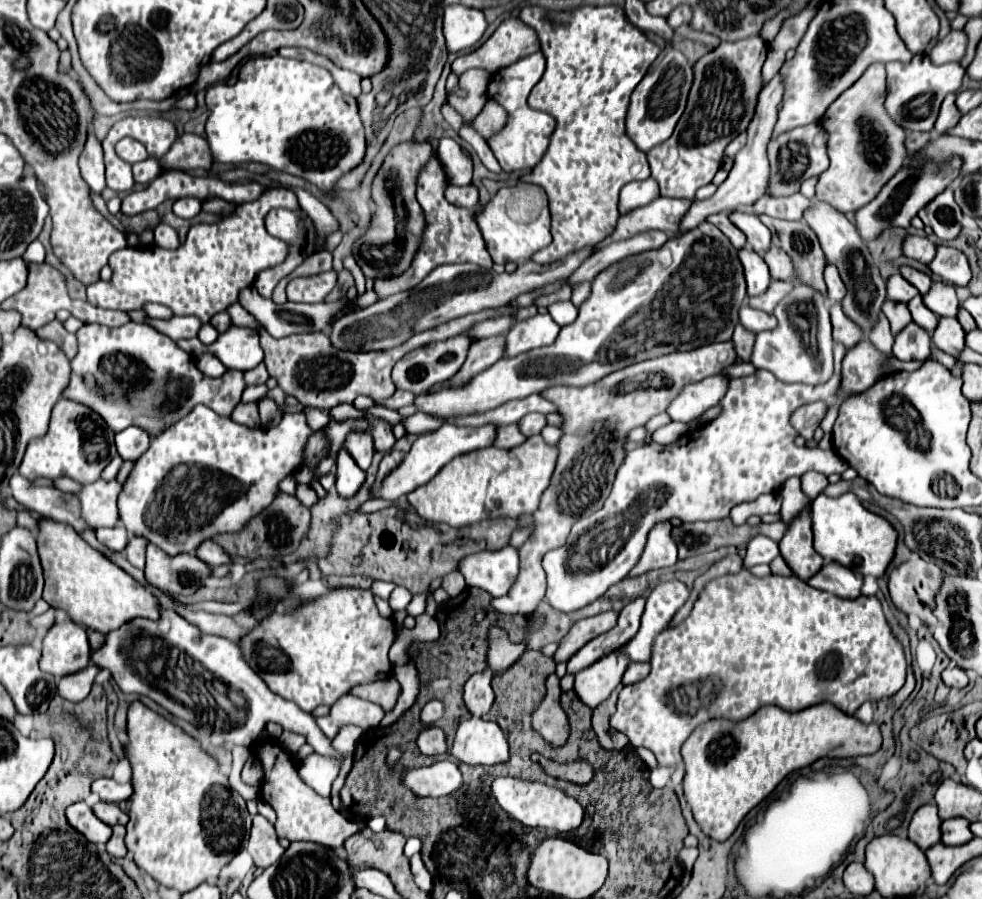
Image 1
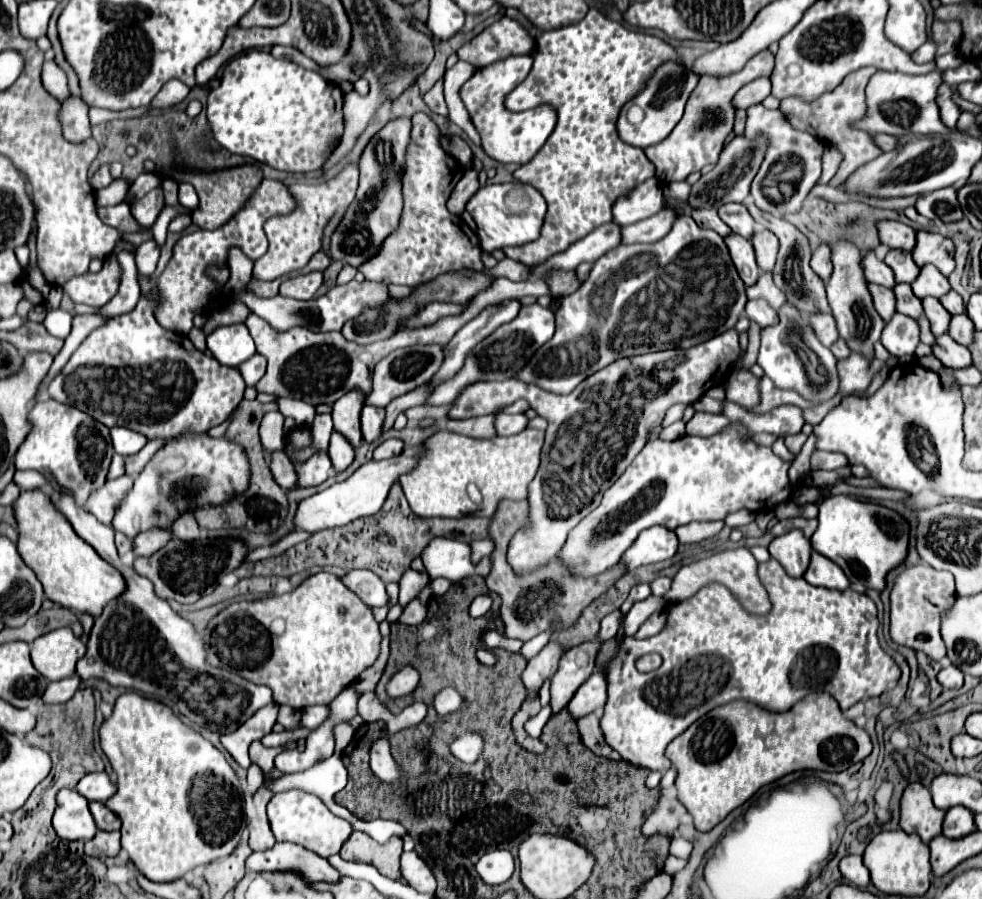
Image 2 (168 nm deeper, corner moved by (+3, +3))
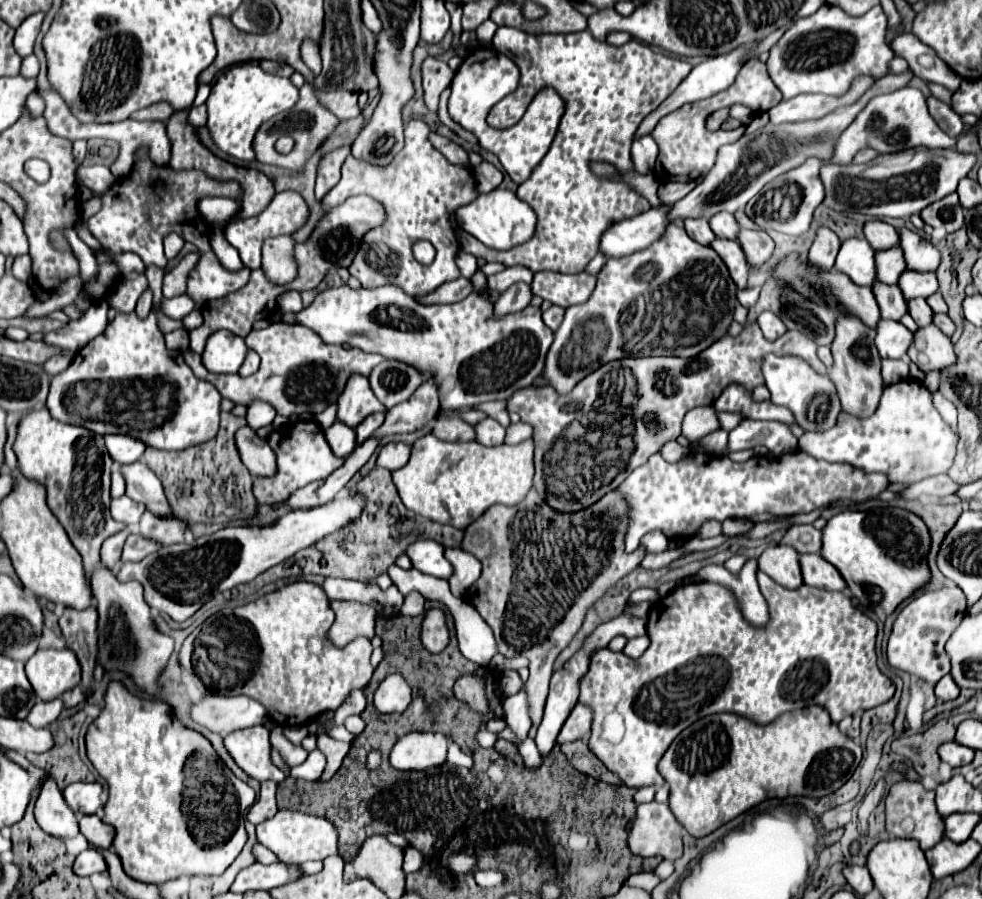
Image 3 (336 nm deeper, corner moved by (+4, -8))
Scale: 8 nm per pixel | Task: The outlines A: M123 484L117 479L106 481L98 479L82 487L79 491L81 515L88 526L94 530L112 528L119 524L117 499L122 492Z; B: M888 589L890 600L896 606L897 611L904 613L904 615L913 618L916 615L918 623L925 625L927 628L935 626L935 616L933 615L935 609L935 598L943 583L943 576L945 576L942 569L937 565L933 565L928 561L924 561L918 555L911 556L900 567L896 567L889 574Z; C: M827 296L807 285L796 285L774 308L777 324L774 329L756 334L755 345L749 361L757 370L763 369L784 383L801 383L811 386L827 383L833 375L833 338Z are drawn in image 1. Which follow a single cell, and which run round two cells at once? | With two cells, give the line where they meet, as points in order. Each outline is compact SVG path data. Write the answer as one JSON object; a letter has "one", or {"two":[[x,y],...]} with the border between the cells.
{"A":"one","B":"one","C":"one"}

